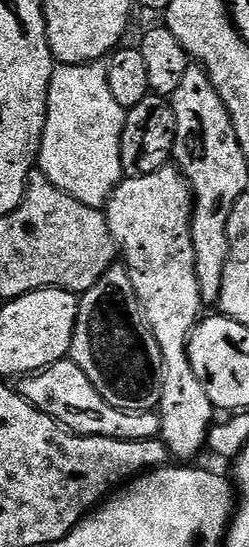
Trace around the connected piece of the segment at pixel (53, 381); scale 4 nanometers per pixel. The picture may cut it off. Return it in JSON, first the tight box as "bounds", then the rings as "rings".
{"bounds":[18,357,160,441],"rings":[[[70,357],[59,359],[54,365],[43,367],[33,375],[23,376],[19,383],[18,390],[27,403],[46,413],[74,435],[101,435],[118,441],[160,438],[160,416],[156,411],[114,409],[114,405],[107,403],[102,393],[90,385],[90,377],[86,377],[86,373],[82,373]]]}

